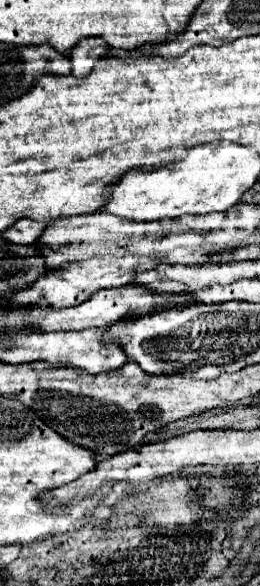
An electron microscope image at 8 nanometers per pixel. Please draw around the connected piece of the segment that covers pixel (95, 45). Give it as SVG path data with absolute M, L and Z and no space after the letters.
M90 37L82 39L72 51L70 51L70 63L72 63L72 75L84 77L92 71L96 57L106 57L106 55L118 55L118 57L128 57L122 49L110 47L104 39L100 37Z

